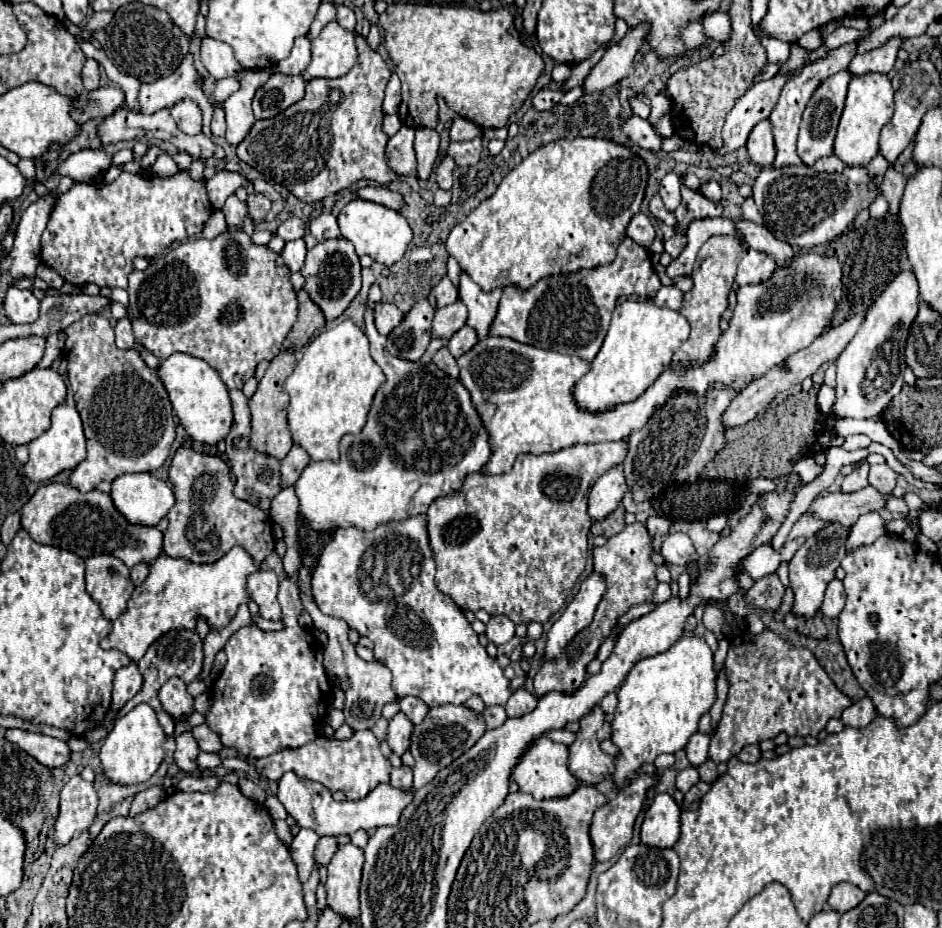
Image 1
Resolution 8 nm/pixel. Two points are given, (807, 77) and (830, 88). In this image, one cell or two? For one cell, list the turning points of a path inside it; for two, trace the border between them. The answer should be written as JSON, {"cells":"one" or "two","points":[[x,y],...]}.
{"cells":"two","points":[[798,133],[806,104],[808,104],[808,100],[812,97],[814,90],[818,88],[820,82],[830,78],[836,72],[848,69]]}

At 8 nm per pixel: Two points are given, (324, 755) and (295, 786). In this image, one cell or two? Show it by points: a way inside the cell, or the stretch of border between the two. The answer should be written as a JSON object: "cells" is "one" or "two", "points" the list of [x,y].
{"cells":"two","points":[[278,781],[286,772],[292,771],[298,774],[298,776],[320,782],[320,784],[326,786],[333,793]]}

